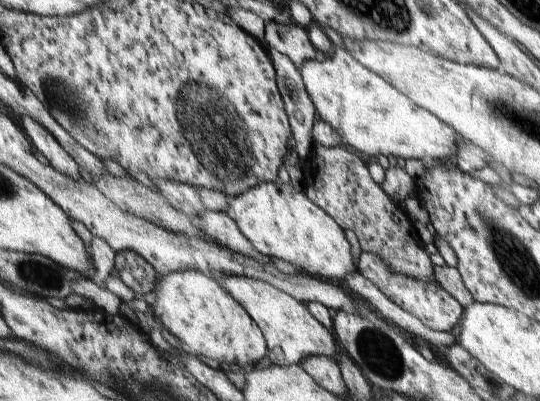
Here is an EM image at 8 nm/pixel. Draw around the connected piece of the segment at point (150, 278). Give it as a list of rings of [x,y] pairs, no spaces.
[[[124,250],[114,256],[114,268],[120,280],[140,296],[142,292],[152,292],[156,288],[156,270],[136,252]]]

